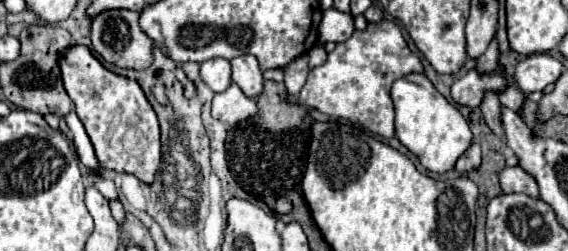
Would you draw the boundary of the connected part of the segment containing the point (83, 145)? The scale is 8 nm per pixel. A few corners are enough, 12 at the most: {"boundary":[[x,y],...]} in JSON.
{"boundary":[[76,112],[66,116],[76,154],[90,172],[104,174]]}

